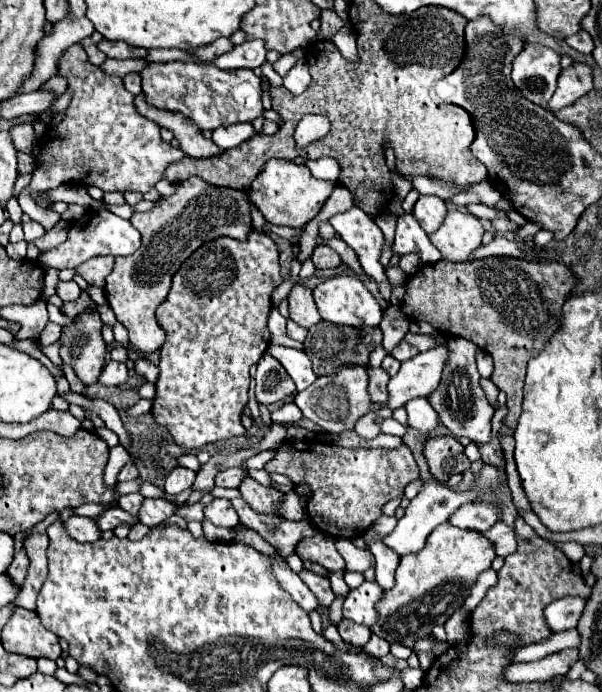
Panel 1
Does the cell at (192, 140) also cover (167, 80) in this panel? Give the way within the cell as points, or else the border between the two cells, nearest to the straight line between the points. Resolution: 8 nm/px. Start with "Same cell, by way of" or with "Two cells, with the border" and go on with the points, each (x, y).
Two cells, with the border (142, 92), (148, 106), (156, 107), (156, 110), (170, 111), (172, 114), (181, 114), (202, 130)

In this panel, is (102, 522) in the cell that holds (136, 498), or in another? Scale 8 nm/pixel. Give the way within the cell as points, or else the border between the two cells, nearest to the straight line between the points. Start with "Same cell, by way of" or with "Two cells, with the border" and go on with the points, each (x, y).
Two cells, with the border (118, 506), (121, 509), (123, 509), (123, 511), (127, 511), (128, 514), (131, 514), (132, 518), (139, 518)

